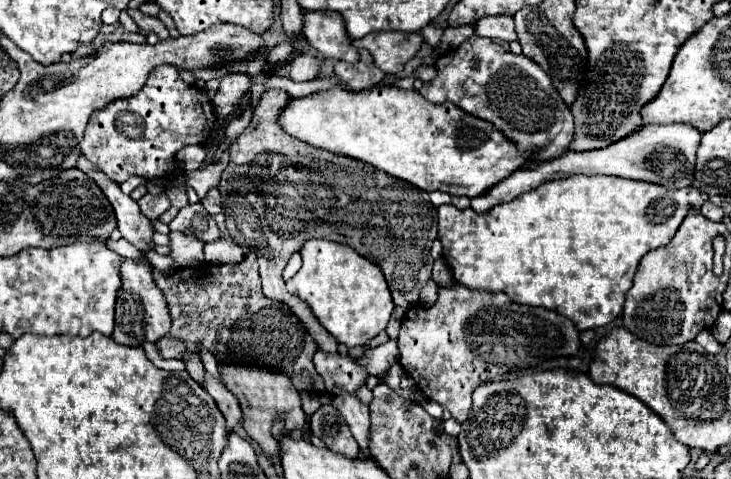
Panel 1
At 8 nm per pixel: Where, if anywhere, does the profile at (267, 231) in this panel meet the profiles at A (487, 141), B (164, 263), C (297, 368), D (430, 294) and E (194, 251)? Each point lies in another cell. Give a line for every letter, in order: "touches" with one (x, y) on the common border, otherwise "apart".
A: touches (344, 154)
B: apart
C: touches (281, 301)
D: touches (420, 289)
E: apart

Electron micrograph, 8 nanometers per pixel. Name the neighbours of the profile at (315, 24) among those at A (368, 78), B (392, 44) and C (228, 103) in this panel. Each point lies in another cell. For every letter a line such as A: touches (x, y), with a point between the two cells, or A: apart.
A: touches (349, 61)
B: touches (354, 46)
C: apart

